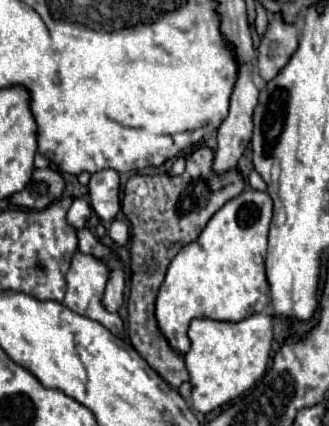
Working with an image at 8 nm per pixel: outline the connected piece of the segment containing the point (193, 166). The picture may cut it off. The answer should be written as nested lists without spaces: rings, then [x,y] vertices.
[[[199,147],[189,155],[183,175],[133,175],[125,185],[125,195],[121,201],[123,213],[131,223],[131,295],[127,303],[129,341],[143,355],[143,359],[147,359],[147,363],[175,389],[189,381],[189,373],[185,369],[185,357],[169,345],[157,327],[155,299],[159,287],[165,279],[171,259],[179,253],[179,249],[195,241],[213,213],[229,199],[237,197],[245,187],[241,171],[229,169],[225,173],[215,173],[213,159],[215,155],[209,147]]]

